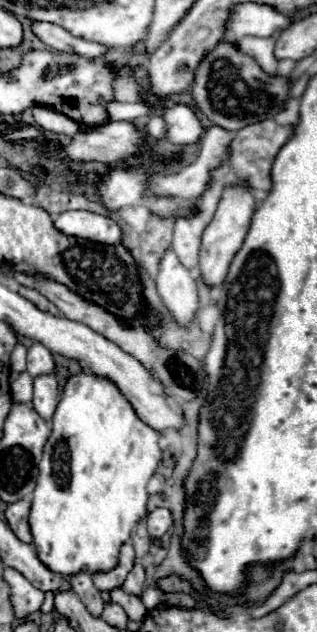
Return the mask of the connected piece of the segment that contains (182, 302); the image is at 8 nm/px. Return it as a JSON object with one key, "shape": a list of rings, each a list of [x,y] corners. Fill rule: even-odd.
{"shape":[[[168,249],[160,261],[156,287],[174,323],[182,329],[190,329],[198,309],[198,289],[192,271],[178,261],[172,249]]]}

